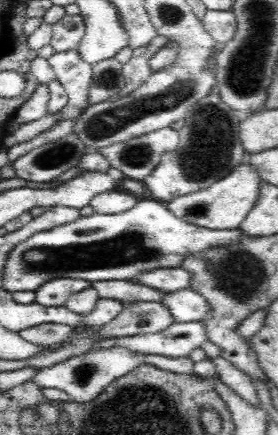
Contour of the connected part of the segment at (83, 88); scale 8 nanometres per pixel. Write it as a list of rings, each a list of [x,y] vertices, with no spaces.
[[[76,49],[54,53],[47,61],[56,75],[55,79],[63,85],[68,97],[67,104],[56,113],[57,121],[73,119],[88,108],[92,66],[80,60]]]

